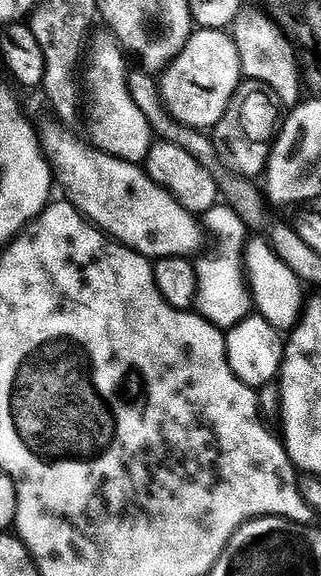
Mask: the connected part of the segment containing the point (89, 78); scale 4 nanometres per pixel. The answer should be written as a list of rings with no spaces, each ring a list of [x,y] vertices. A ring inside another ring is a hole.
[[[108,29],[101,30],[95,30],[89,38],[82,69],[84,109],[88,111],[88,125],[92,133],[90,139],[93,146],[109,155],[129,163],[141,164],[153,147],[154,132],[129,91],[130,67],[126,63],[128,59],[121,43]]]

